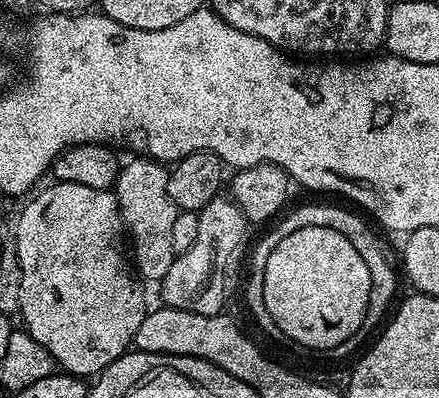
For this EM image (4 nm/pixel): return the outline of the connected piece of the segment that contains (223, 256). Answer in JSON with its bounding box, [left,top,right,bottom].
[161,194,249,315]

